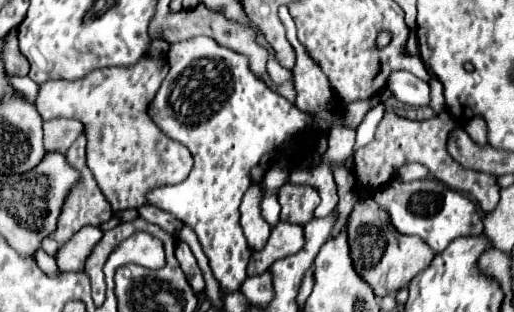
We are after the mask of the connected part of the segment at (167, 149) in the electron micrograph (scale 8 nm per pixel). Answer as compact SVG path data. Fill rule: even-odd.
M143 55L143 59L131 67L107 67L107 69L95 69L83 79L75 81L49 81L39 85L37 95L37 111L45 121L55 117L69 117L77 119L85 125L87 133L87 165L95 175L95 181L103 195L107 197L113 213L125 211L125 209L139 209L147 203L147 193L155 187L163 185L177 185L183 179L187 179L193 157L187 151L185 145L179 141L169 139L161 133L161 129L151 121L147 115L147 107L151 99L155 97L155 91L159 91L159 83L163 83L165 75L169 71L169 63L165 55Z

